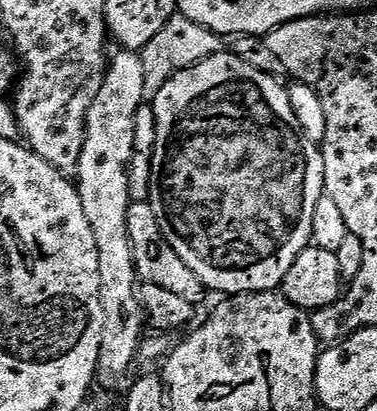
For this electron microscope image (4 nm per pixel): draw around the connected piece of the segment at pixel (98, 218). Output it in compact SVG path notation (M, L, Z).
M121 49L117 58L113 57L108 64L108 73L104 76L104 83L98 92L98 96L94 100L94 104L90 106L88 119L86 120L86 132L84 133L84 147L82 148L82 156L80 163L74 171L75 181L78 183L80 191L80 199L82 200L82 209L86 211L86 220L90 220L90 228L94 228L94 244L98 244L98 272L100 273L100 299L102 300L102 308L104 309L104 327L102 328L102 348L98 352L98 364L96 365L96 376L99 385L112 386L128 369L132 366L132 361L136 358L136 353L140 350L140 341L144 338L144 330L146 331L146 315L144 306L140 302L140 291L138 289L138 279L136 277L136 265L134 264L134 252L130 248L130 236L126 232L126 212L128 211L128 171L132 160L132 149L136 143L136 113L138 108L145 105L144 85L146 84L146 72L144 71L144 59L139 53L131 50Z

